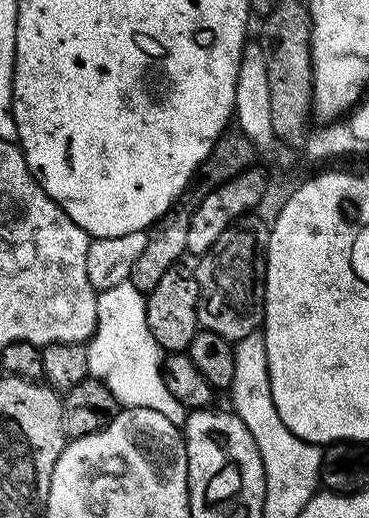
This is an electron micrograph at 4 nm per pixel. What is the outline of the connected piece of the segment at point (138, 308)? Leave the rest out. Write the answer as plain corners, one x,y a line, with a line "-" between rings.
127,280
118,283
118,287
99,290
96,306
96,329
86,345
89,374
102,382
121,406
158,411
174,424
183,426
186,408
170,395
166,383
162,383
162,350
154,335
150,335
150,327
146,323
145,294

